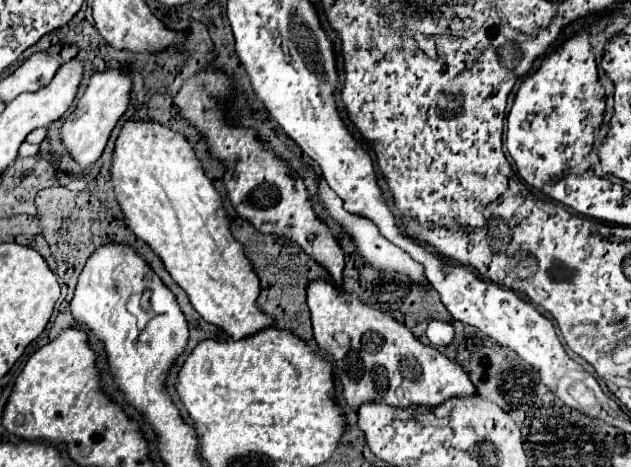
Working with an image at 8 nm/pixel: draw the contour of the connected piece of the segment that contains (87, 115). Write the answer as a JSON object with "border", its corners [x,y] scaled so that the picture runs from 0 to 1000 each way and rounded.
{"border":[[[166,152],[144,161],[132,208],[125,212],[122,229],[113,238],[113,246],[97,268],[97,306],[106,323],[106,332],[128,358],[144,358],[163,328],[170,298],[189,259],[189,251],[198,242],[204,225],[204,199],[208,199],[208,161],[204,152]]]}

